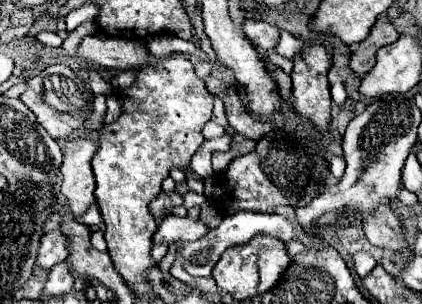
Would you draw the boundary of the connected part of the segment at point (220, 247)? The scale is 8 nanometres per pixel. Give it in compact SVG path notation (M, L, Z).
M238 212L232 216L226 216L218 228L210 230L204 238L196 240L196 242L182 242L182 268L190 274L190 276L210 276L212 266L216 266L218 258L222 256L222 252L234 244L246 244L254 234L268 234L274 238L280 238L284 242L294 240L294 230L288 224L286 218L278 216L278 214L260 214L260 212Z

